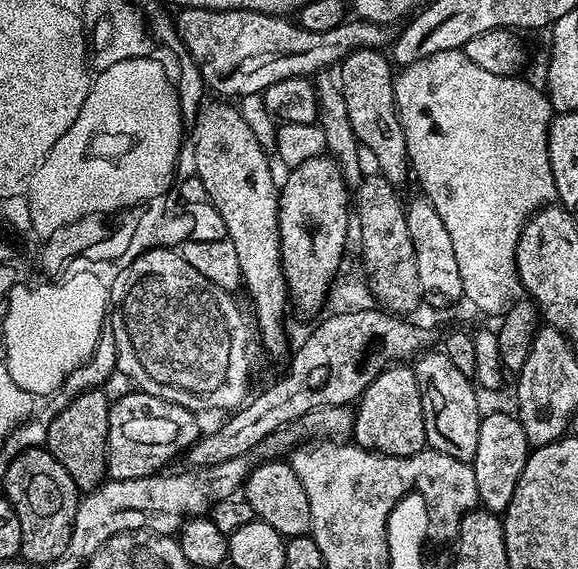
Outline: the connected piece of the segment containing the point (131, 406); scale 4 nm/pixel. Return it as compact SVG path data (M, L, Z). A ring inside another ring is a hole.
M132 390L112 403L107 435L107 475L113 480L145 478L164 471L174 456L182 457L199 439L200 417L185 406Z

